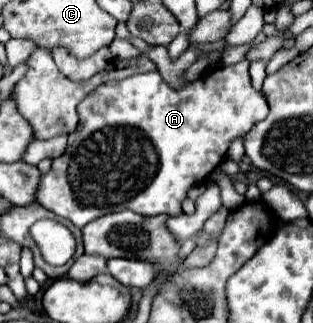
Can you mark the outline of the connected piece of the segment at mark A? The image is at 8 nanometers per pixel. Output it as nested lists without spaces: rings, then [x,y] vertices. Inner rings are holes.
[[[239,61],[235,65],[223,65],[223,67],[215,67],[213,71],[207,71],[203,73],[197,81],[189,83],[187,87],[175,91],[171,89],[161,77],[157,71],[151,71],[151,73],[145,73],[145,75],[133,75],[133,77],[127,77],[127,79],[121,79],[121,81],[107,81],[105,85],[99,85],[93,93],[89,93],[81,103],[79,103],[79,125],[77,129],[69,135],[69,145],[67,145],[67,151],[53,159],[53,167],[49,173],[41,175],[41,185],[39,185],[39,191],[37,191],[37,201],[47,207],[49,211],[53,211],[55,215],[59,217],[65,217],[69,221],[73,221],[77,227],[85,227],[89,221],[105,215],[105,213],[113,213],[113,211],[121,211],[121,209],[131,209],[135,213],[141,213],[141,215],[161,215],[161,213],[167,213],[167,215],[181,215],[181,201],[187,197],[187,191],[193,187],[193,185],[199,185],[203,183],[205,179],[209,179],[209,175],[213,173],[215,167],[221,165],[221,161],[225,159],[227,155],[227,149],[229,149],[229,143],[233,141],[233,137],[241,137],[245,133],[251,131],[251,127],[255,123],[259,123],[261,119],[267,117],[269,113],[269,107],[267,107],[267,101],[263,97],[261,91],[255,91],[251,87],[251,77],[249,77],[249,61]]]

